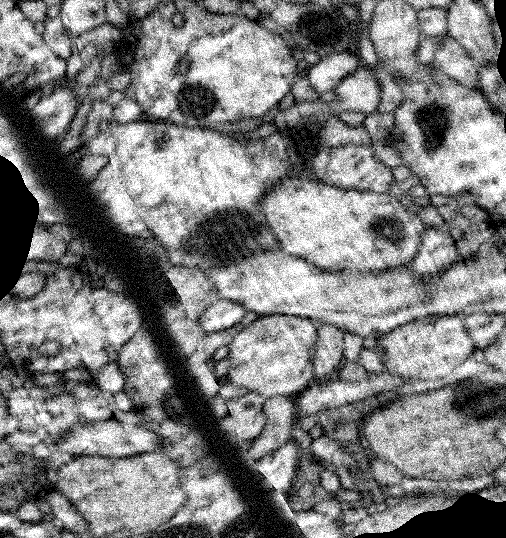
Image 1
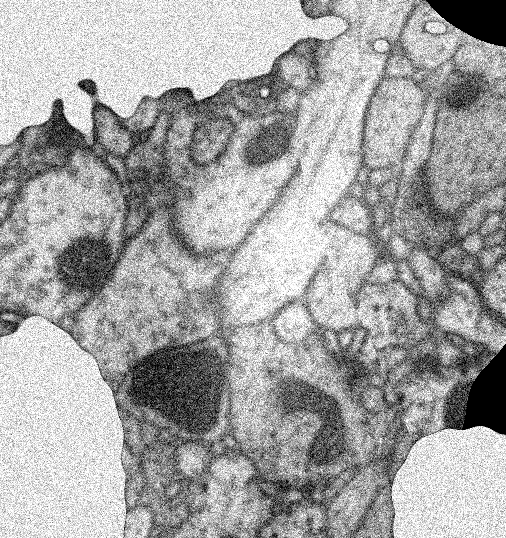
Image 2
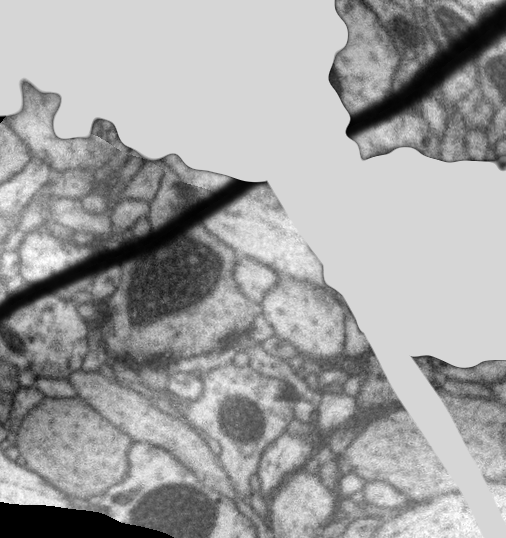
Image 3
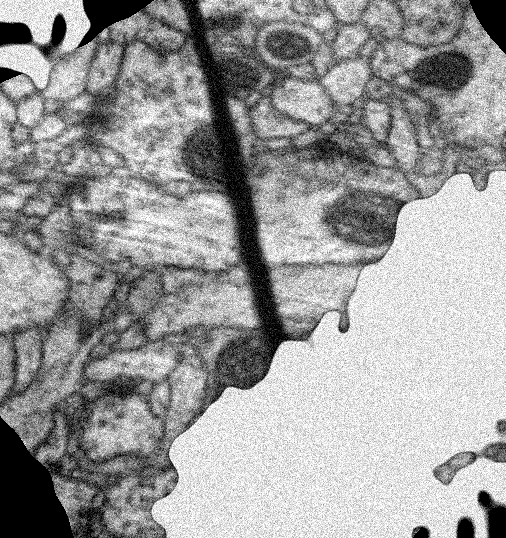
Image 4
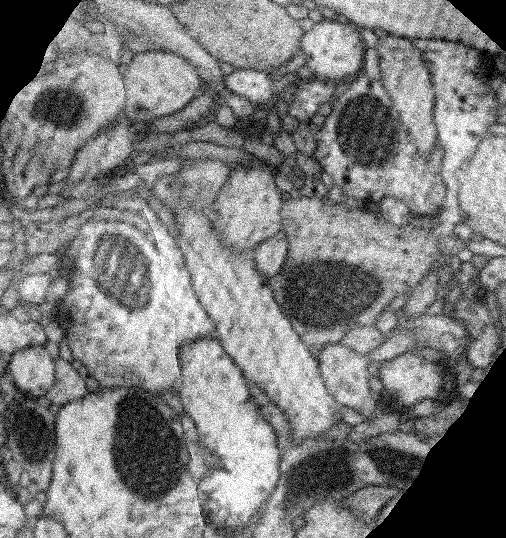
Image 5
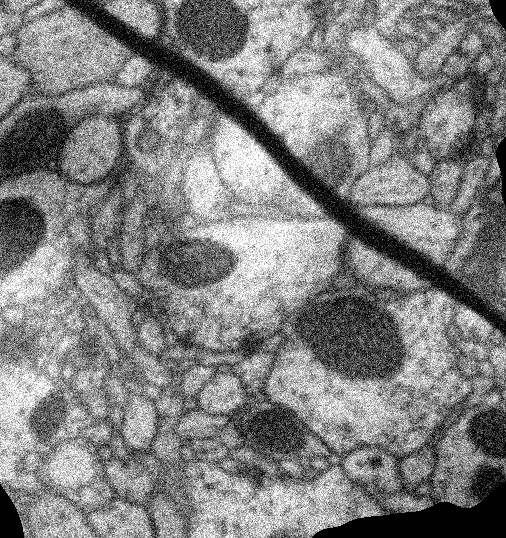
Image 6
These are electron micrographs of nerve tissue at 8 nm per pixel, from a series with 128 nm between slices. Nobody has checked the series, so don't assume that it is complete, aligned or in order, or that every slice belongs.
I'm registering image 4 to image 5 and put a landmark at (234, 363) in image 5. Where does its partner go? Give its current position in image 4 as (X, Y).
(225, 260)

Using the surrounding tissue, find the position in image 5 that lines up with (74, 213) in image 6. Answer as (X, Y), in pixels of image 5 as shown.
(108, 154)

